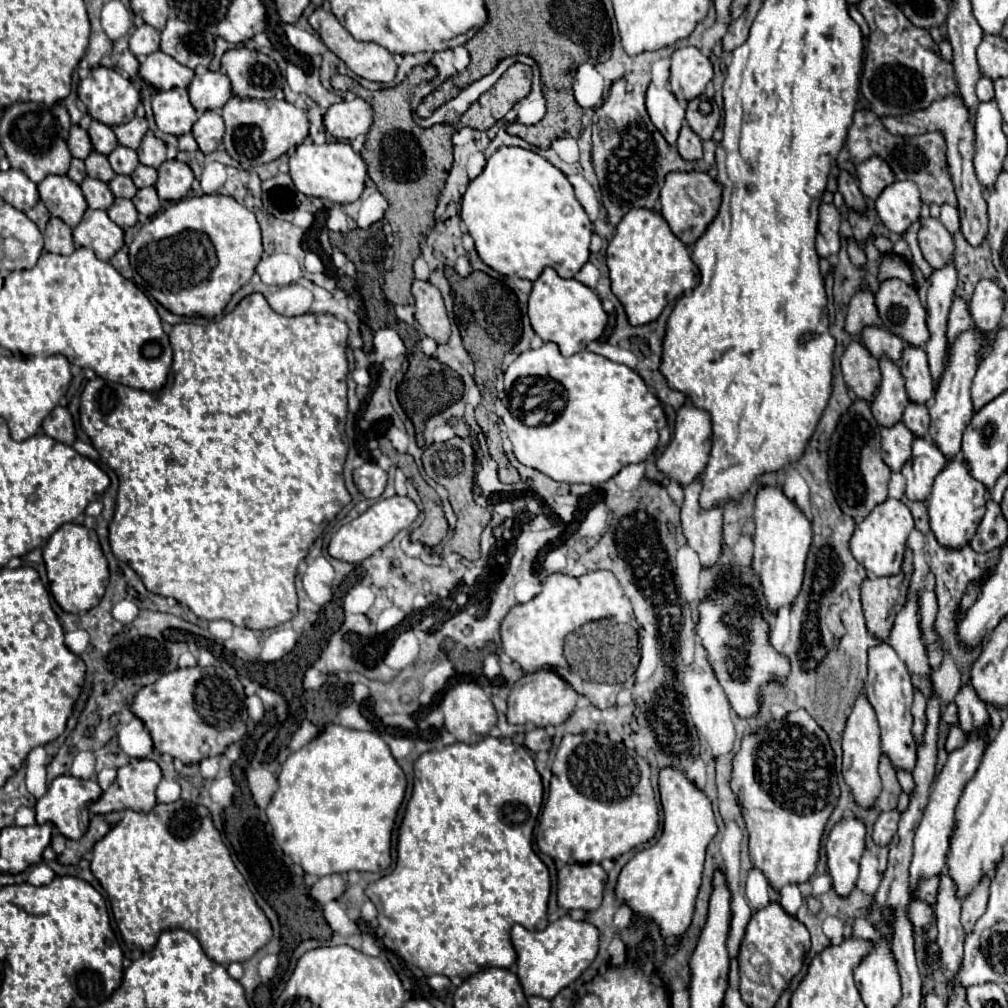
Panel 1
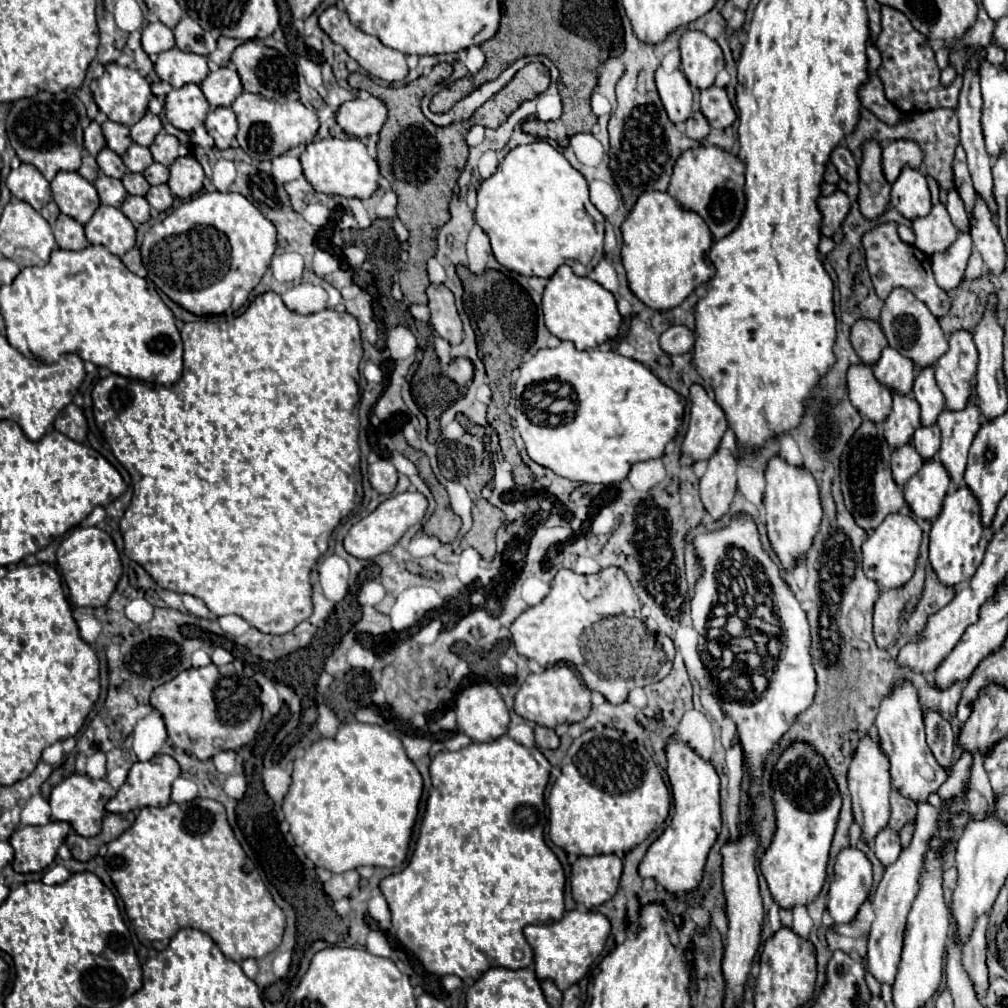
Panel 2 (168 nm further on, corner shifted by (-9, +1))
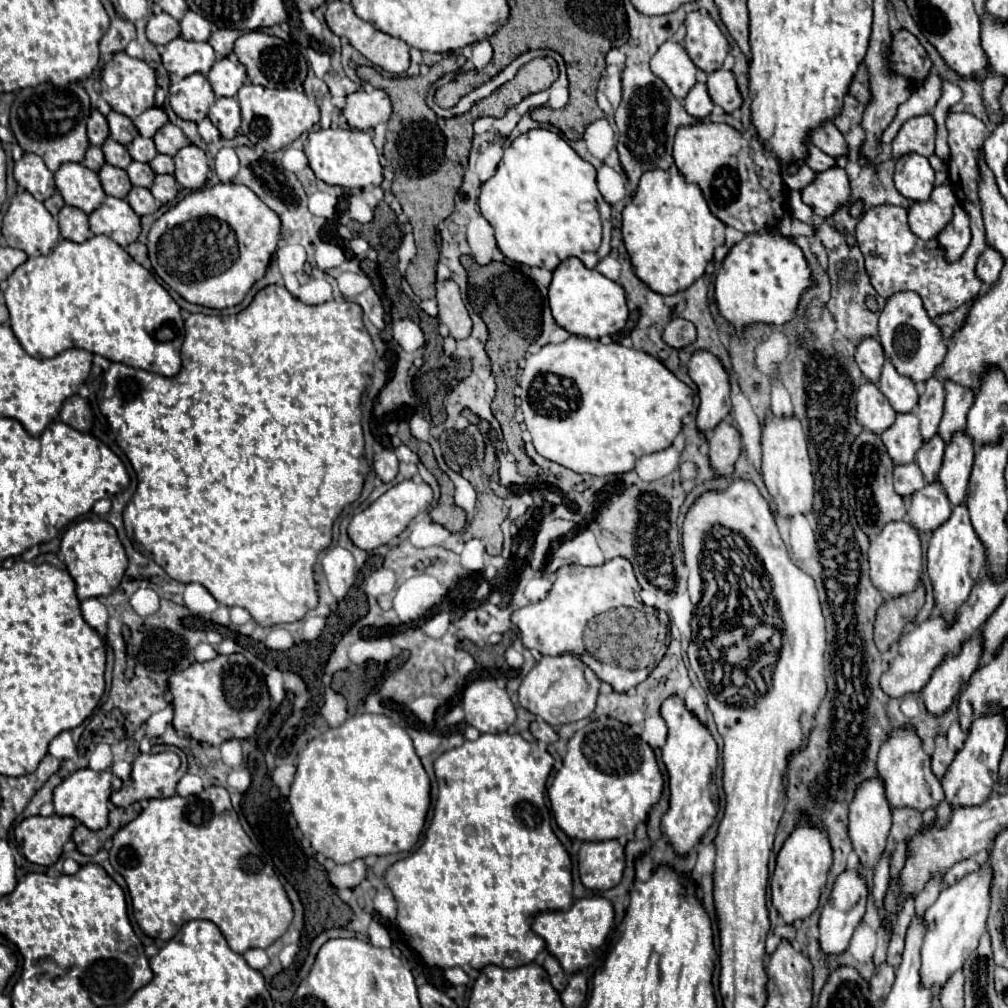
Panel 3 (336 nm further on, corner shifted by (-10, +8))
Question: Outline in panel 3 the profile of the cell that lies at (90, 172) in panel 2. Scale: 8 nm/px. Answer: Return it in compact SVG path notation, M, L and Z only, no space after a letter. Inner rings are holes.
M88 147L86 151L86 157L84 157L84 165L92 171L98 171L102 165L104 165L104 153L100 147Z

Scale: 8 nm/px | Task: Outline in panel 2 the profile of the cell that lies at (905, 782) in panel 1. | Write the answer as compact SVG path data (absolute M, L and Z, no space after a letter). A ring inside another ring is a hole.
M917 802L917 828L913 834L913 840L907 848L903 848L901 856L897 858L895 864L887 866L885 876L873 896L873 904L875 904L875 920L871 924L871 932L869 932L869 944L867 944L867 970L881 982L881 984L893 984L895 982L895 972L899 970L899 956L903 952L903 928L907 924L907 912L911 910L911 904L919 892L919 874L921 874L921 866L923 866L923 854L927 850L927 842L935 832L941 832L943 838L951 840L949 842L949 850L953 852L953 840L959 836L959 832L963 830L967 816L959 814L959 816L947 816L951 820L951 828L939 828L937 820L941 818L941 812L937 808L933 808L929 802L919 804Z

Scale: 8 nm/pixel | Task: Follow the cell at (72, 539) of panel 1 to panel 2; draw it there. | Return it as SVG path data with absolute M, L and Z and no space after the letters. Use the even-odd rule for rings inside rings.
M95 526L73 528L57 548L57 564L69 588L71 602L81 608L105 606L121 578L121 560L115 550L115 544L105 530L99 530Z

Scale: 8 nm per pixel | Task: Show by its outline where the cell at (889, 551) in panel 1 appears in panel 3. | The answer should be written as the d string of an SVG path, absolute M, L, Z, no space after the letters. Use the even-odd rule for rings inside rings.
M904 521L888 523L880 531L880 535L870 543L868 561L872 585L876 585L876 589L880 589L884 597L900 597L912 593L912 589L916 589L916 585L920 583L922 573L922 545L918 531Z

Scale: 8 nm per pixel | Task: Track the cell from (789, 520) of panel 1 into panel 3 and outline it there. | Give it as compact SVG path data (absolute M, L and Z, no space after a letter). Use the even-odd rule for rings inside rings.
M772 415L764 419L762 423L762 477L780 515L792 517L796 513L808 513L812 509L814 477L810 469L810 457L806 451L806 437L804 437L798 417Z

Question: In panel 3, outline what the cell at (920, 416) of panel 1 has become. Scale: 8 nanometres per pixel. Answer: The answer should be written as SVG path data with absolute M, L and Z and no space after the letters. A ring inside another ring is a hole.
M936 435L930 443L922 445L922 449L918 451L916 463L926 479L926 483L932 483L938 479L938 471L940 471L940 461L944 457L944 441L940 439L940 435Z

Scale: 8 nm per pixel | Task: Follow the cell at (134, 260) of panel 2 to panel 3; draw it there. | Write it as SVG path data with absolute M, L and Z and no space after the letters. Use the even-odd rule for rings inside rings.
M136 241L136 243L132 243L128 249L126 249L128 253L130 253L130 257L134 259L134 261L138 261L140 265L146 265L146 267L150 267L150 261L148 261L148 251L146 251L146 245L142 245L140 241Z

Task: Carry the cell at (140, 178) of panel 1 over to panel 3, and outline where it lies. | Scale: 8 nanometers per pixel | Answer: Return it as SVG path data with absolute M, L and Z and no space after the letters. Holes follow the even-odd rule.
M156 155L152 161L150 161L150 167L154 173L174 173L174 161L170 155Z

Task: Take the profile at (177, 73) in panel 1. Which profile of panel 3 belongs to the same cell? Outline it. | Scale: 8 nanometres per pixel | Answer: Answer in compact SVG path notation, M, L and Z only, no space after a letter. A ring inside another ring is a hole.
M176 37L168 45L164 45L162 53L162 63L166 71L176 73L178 77L188 77L192 73L206 75L214 61L214 49L208 43L186 41L182 37Z

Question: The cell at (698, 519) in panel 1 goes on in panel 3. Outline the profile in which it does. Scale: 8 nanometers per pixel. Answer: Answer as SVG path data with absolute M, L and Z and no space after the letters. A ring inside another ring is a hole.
M728 421L718 423L710 433L710 463L714 467L714 473L730 475L740 451L742 443L736 427Z

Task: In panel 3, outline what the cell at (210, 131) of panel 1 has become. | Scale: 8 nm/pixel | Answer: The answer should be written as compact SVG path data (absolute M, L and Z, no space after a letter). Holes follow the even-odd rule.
M220 97L210 107L208 117L226 139L232 139L240 129L240 107L234 97Z

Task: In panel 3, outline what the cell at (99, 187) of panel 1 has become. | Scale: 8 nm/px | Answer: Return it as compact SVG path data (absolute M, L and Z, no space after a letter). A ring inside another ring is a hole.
M104 165L100 169L100 181L102 181L102 187L104 187L104 193L110 195L110 197L118 197L118 199L126 199L128 191L132 189L132 183L126 175L124 169L118 169L114 165Z

